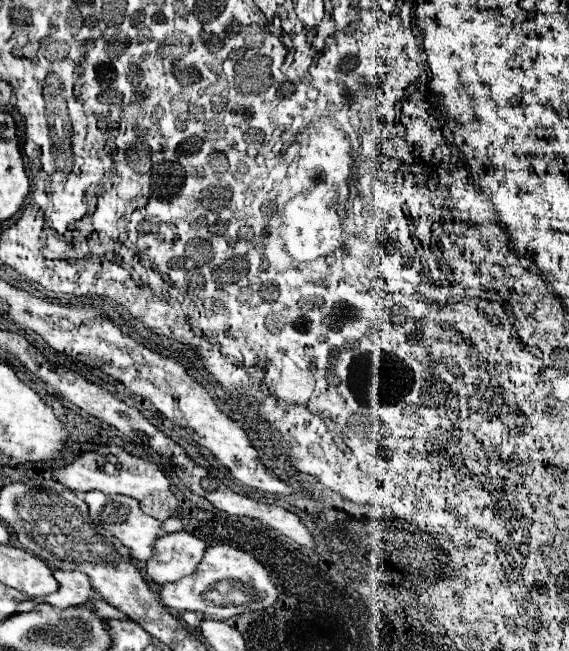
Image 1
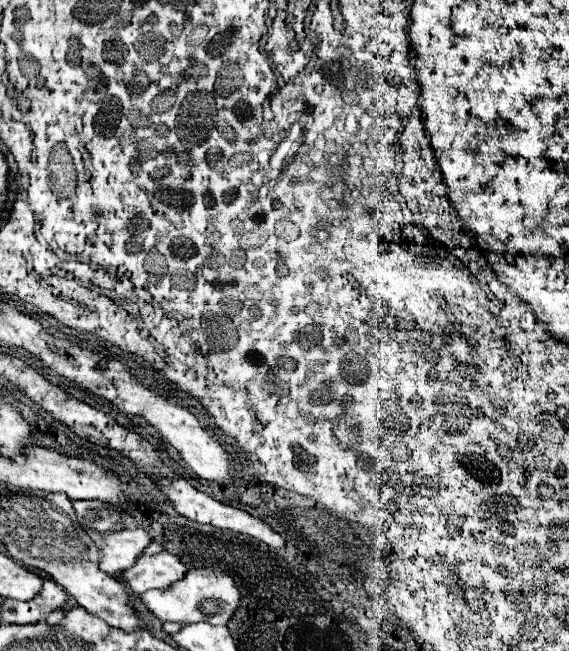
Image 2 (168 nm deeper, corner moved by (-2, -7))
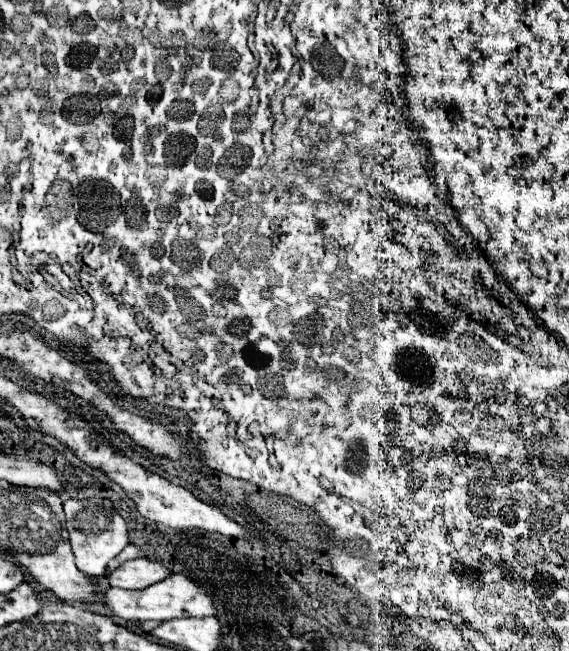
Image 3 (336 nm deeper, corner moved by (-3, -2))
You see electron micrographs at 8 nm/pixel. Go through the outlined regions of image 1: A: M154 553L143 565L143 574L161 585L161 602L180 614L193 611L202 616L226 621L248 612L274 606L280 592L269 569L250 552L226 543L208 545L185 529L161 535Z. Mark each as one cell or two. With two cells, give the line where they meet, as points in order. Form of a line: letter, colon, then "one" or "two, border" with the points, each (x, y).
A: two, border (209, 546), (204, 551), (200, 562), (191, 574), (161, 585)

